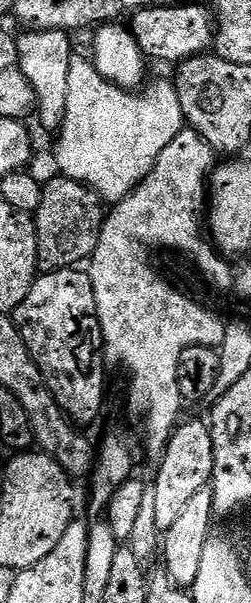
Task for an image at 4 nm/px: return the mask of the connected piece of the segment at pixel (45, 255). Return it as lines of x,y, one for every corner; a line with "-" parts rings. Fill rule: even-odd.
57,177
43,185
40,208
32,215
36,228
38,268
44,274
78,268
89,260
94,255
104,217
104,210
98,207
100,199
93,190
71,178

